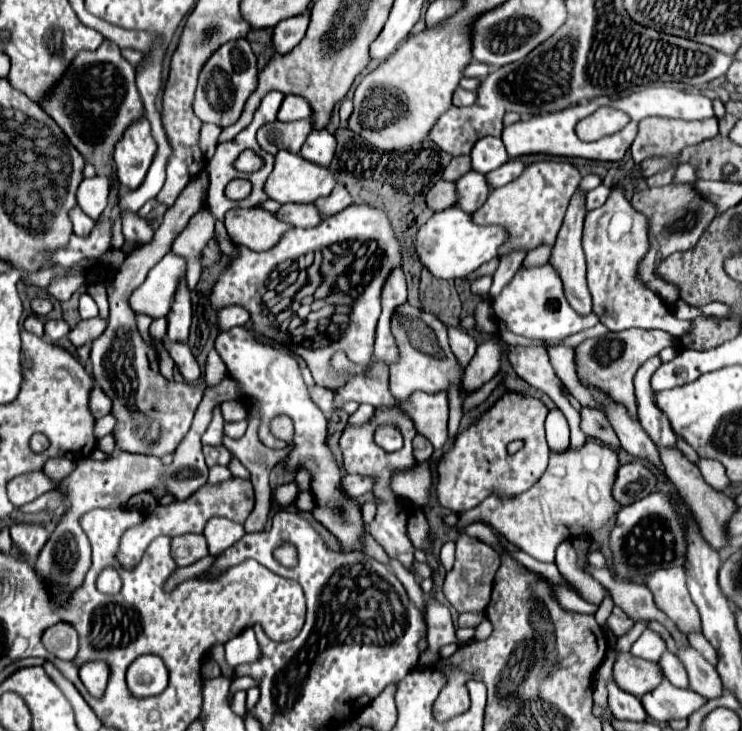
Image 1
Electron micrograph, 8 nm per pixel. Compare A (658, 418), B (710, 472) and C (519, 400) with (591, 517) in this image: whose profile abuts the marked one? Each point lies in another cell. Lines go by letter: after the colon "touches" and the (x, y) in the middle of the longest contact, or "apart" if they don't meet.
A: apart
B: apart
C: touches (511, 495)

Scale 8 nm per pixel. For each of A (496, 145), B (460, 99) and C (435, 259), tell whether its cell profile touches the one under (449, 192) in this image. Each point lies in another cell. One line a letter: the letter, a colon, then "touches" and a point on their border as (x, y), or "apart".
A: apart
B: apart
C: touches (445, 208)

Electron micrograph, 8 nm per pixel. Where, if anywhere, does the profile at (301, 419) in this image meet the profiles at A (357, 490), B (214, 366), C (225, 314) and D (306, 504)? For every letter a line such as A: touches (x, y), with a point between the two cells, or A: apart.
A: touches (343, 492)
B: touches (222, 360)
C: touches (232, 326)
D: touches (314, 498)

